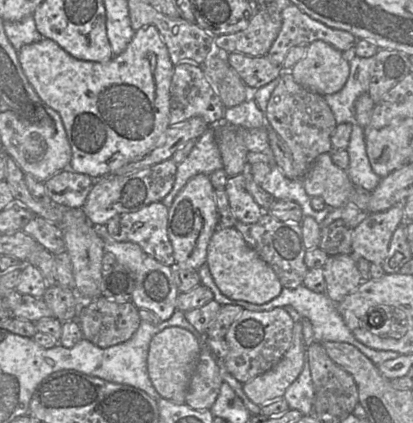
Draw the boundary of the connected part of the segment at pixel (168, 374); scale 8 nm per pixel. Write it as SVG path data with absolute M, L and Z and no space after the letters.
M168 327L151 340L147 357L147 370L153 387L160 396L177 405L184 405L186 393L200 353L198 339L181 327Z

